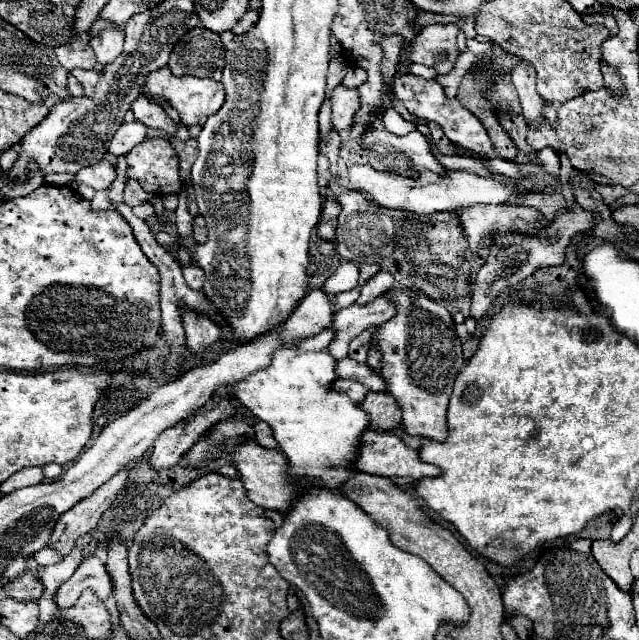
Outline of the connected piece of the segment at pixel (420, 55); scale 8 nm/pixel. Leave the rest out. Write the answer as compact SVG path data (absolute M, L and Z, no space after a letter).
M431 24L419 30L419 36L409 44L409 62L417 62L437 70L437 74L447 74L457 56L457 24Z

